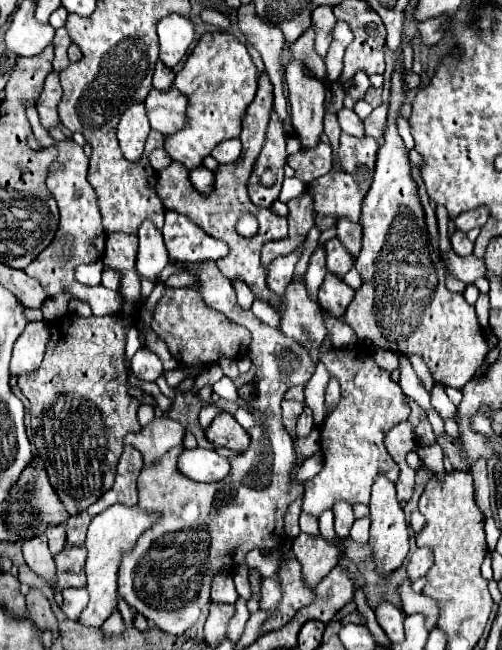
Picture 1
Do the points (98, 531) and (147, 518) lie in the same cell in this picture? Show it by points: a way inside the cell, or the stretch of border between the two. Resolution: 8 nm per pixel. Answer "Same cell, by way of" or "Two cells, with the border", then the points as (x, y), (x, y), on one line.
Same cell, by way of (122, 528)

